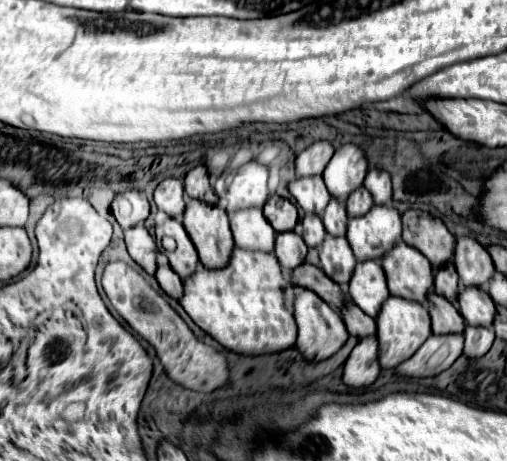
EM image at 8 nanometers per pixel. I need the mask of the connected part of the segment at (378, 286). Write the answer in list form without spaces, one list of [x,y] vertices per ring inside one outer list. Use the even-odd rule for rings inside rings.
[[[360,261],[350,279],[348,295],[366,311],[366,315],[376,317],[378,307],[382,307],[382,299],[388,295],[386,277],[382,267],[376,261]]]

